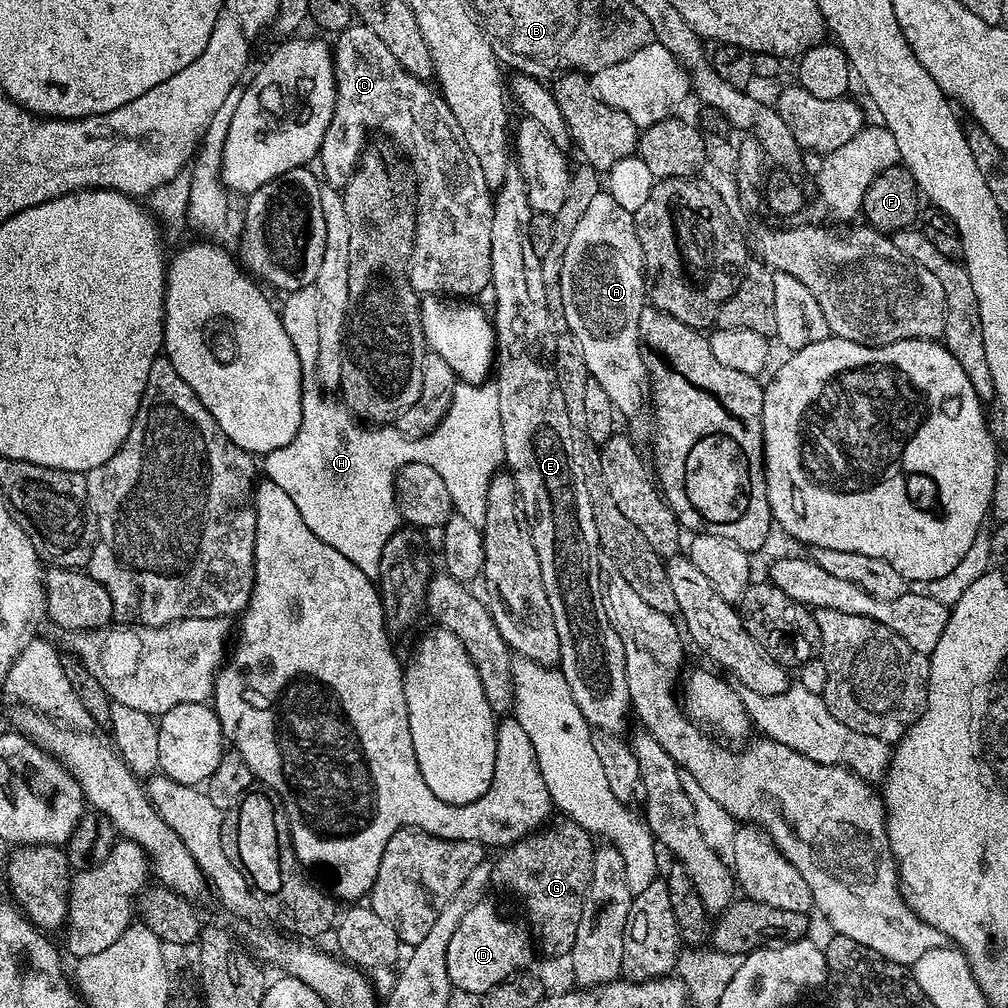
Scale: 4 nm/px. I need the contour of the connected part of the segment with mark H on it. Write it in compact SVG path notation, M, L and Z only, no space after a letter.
M315 379L303 381L300 390L302 414L298 432L286 446L282 446L282 450L274 450L263 457L262 472L267 479L282 486L286 494L290 494L290 502L294 502L294 506L298 506L298 514L302 514L302 522L306 522L306 526L314 530L318 539L326 542L326 546L334 546L338 554L350 558L350 562L354 562L354 566L358 566L362 574L379 577L382 550L402 522L396 506L395 482L396 473L407 464L429 464L431 468L436 468L446 482L446 490L450 490L455 515L470 518L470 522L483 525L488 487L504 464L502 418L498 414L495 387L457 383L452 395L452 405L448 407L440 425L417 440L401 436L395 426L365 426L343 403L335 404L323 395L327 396Z

